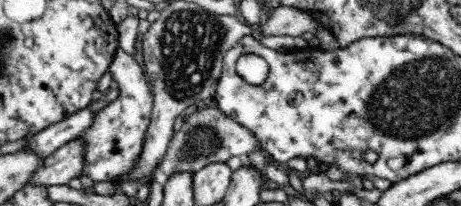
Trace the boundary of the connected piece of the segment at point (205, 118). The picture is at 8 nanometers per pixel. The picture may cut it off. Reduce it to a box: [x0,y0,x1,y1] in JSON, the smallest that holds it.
[158,105,256,182]

